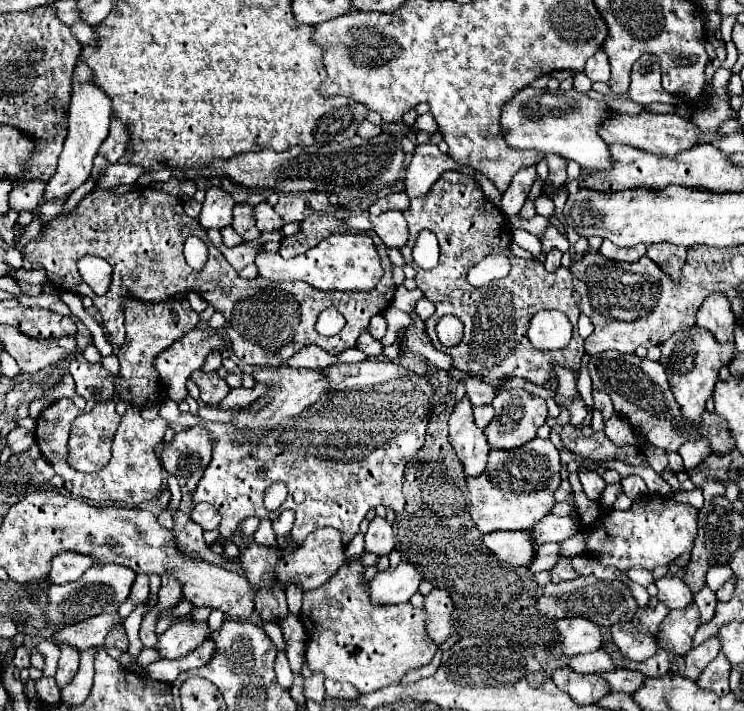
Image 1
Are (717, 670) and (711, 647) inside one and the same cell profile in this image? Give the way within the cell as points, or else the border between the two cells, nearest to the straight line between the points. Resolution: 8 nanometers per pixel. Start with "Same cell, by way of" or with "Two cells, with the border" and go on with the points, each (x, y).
Two cells, with the border (697, 681), (698, 677), (702, 674), (702, 671), (704, 671), (704, 669), (721, 652)

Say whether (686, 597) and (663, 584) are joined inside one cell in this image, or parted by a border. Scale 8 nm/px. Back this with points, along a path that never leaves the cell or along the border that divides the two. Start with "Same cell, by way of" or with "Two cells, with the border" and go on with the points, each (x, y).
Same cell, by way of (675, 591)

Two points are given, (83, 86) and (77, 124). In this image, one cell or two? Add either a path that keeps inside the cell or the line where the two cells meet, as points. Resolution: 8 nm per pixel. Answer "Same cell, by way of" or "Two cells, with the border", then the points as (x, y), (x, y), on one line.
Same cell, by way of (82, 105)

